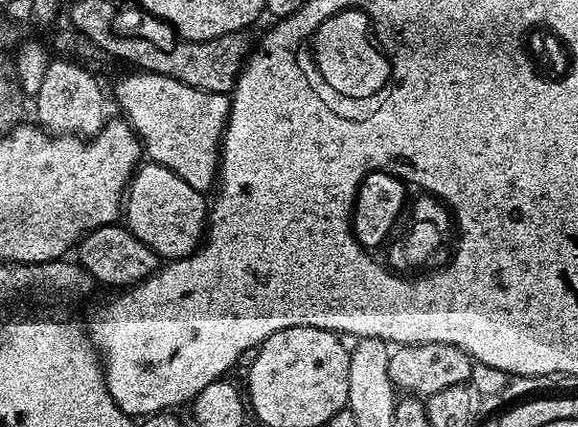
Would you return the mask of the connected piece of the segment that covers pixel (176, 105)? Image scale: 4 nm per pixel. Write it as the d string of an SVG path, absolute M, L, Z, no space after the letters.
M137 69L130 74L133 75L124 75L116 83L116 103L120 106L119 114L132 126L132 130L140 139L147 158L178 173L178 177L182 177L182 181L186 181L190 189L211 192L218 179L224 127L228 123L233 100L222 92L204 92L202 89L180 84L174 77Z

